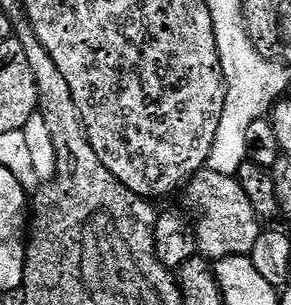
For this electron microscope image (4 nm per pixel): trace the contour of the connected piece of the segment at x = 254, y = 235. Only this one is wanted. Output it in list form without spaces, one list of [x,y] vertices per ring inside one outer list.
[[[202,169],[189,180],[183,195],[189,198],[189,203],[197,214],[197,250],[204,258],[216,261],[236,255],[252,256],[263,223],[258,219],[255,209],[251,209],[251,201],[247,198],[247,193],[243,193],[237,178]]]

